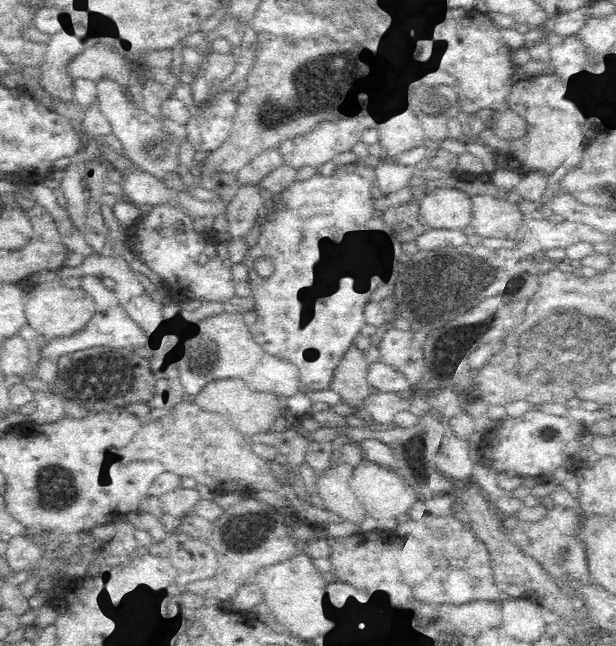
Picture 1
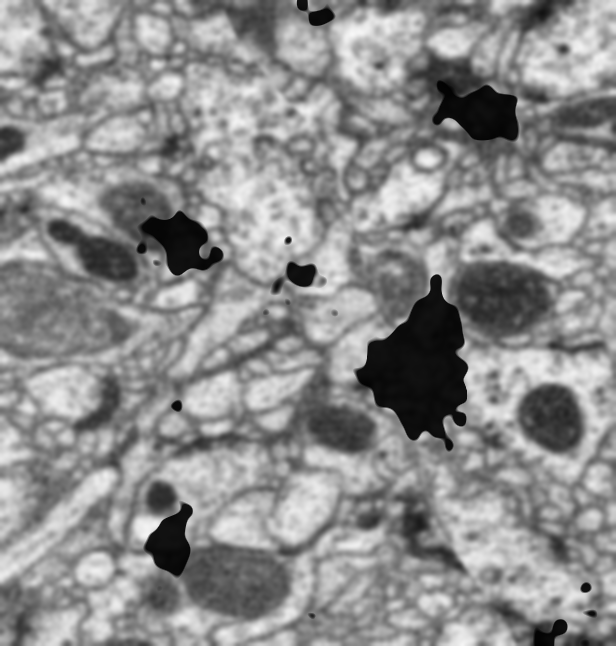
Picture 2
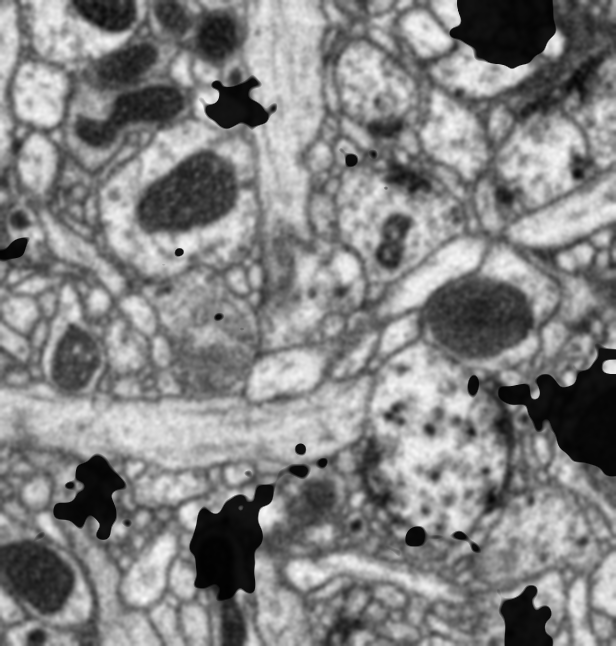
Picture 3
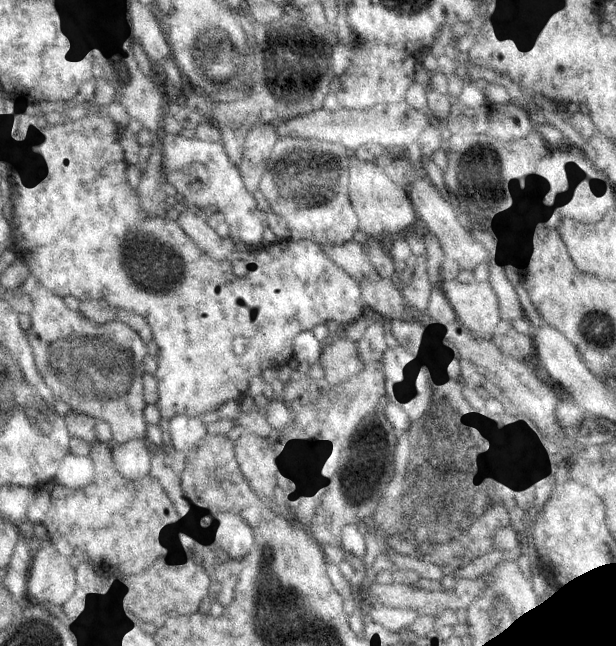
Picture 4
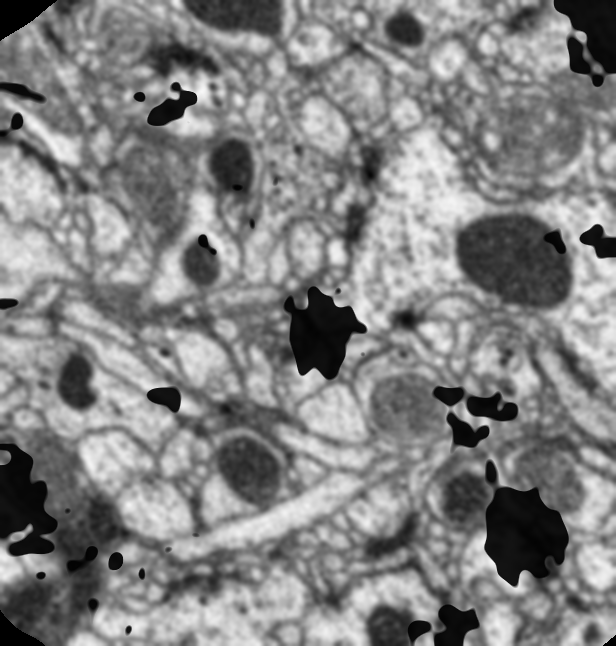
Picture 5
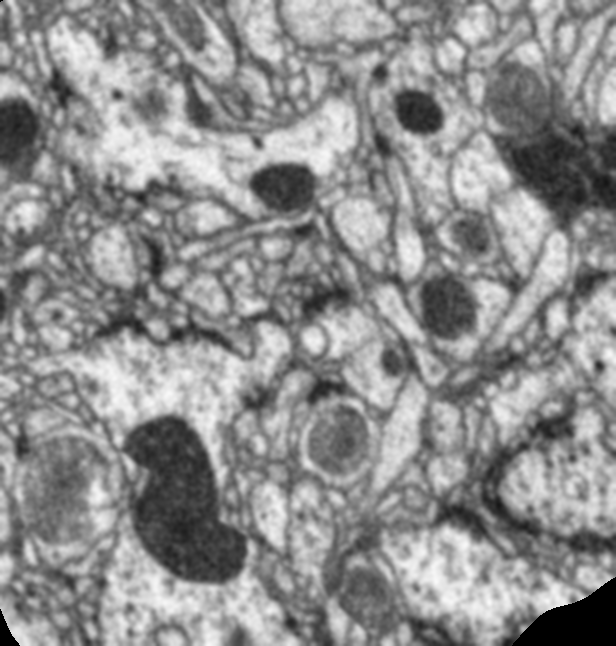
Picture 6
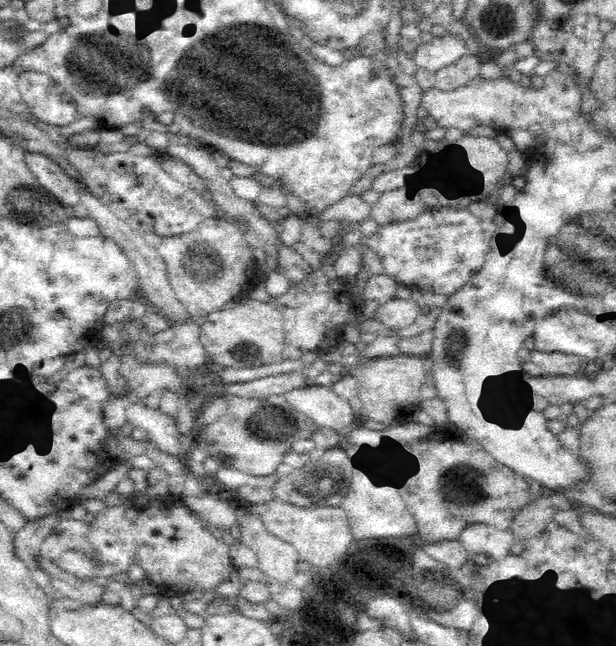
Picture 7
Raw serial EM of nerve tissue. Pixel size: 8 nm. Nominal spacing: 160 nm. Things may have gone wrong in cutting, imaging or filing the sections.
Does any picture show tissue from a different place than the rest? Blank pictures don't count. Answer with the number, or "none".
3

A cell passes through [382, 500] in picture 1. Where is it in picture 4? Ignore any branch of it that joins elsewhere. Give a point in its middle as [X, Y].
[477, 306]

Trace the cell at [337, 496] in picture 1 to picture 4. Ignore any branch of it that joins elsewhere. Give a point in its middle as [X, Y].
[434, 211]

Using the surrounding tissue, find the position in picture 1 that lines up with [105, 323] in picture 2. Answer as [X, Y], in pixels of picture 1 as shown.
[488, 370]

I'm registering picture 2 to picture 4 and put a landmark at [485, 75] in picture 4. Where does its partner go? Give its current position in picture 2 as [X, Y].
[452, 479]

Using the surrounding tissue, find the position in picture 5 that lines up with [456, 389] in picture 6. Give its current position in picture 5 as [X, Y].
[326, 502]

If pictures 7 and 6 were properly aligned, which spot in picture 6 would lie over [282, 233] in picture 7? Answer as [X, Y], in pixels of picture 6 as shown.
[276, 392]

